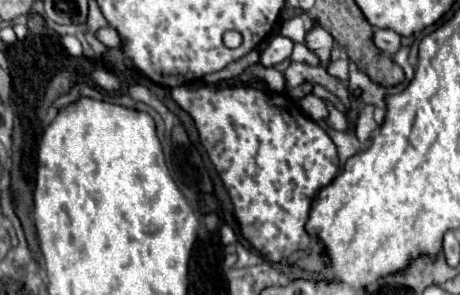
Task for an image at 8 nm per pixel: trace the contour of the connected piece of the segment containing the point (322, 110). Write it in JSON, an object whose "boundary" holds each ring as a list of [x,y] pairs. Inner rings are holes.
{"boundary":[[[306,95],[302,101],[300,101],[300,109],[306,117],[310,117],[312,121],[324,121],[328,119],[328,109],[326,109],[326,103],[322,99],[318,99],[316,95]]]}

